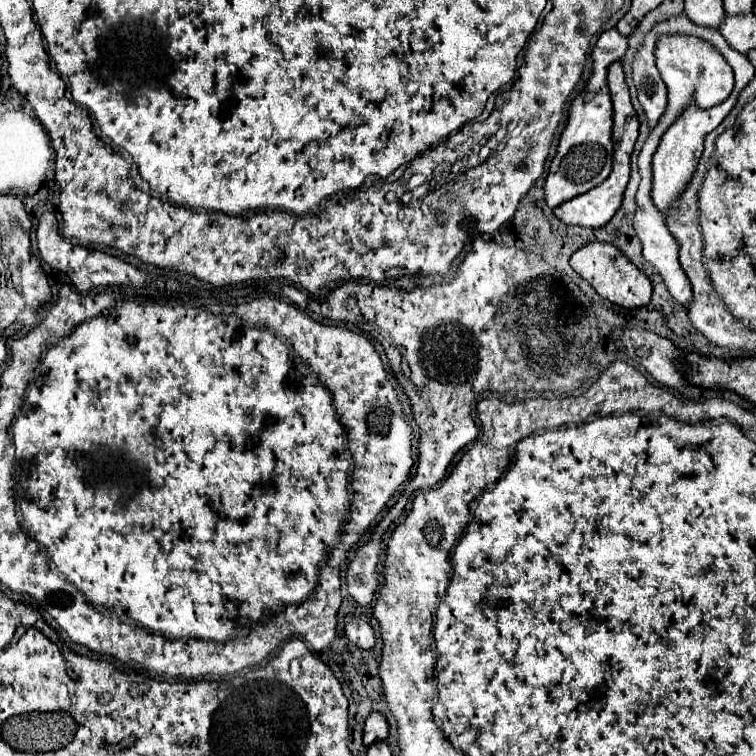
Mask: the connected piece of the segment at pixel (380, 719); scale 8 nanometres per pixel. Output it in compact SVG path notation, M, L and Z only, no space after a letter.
M371 712L371 716L365 722L365 732L363 732L363 744L371 746L379 740L385 740L389 736L389 724L381 712Z

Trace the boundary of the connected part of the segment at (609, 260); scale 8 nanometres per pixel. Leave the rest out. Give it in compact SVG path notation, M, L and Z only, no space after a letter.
M591 242L583 248L579 248L573 256L571 256L571 266L573 270L585 278L601 298L619 304L623 308L641 308L645 304L649 304L651 300L651 282L649 278L633 264L627 260L627 256L617 250L611 244L603 244L603 242Z

